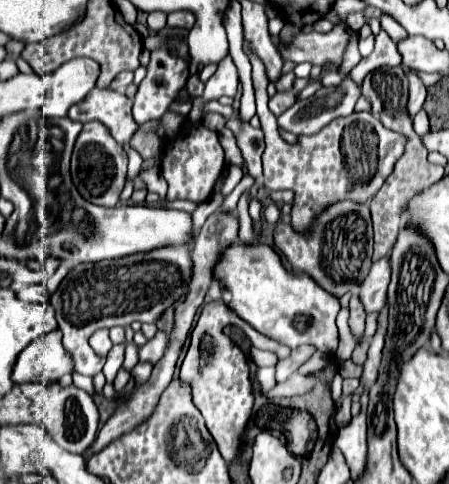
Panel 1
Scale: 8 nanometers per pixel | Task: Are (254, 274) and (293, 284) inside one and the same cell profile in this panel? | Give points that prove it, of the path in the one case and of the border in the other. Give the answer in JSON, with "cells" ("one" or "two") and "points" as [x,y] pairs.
{"cells":"one","points":[[285,289]]}

